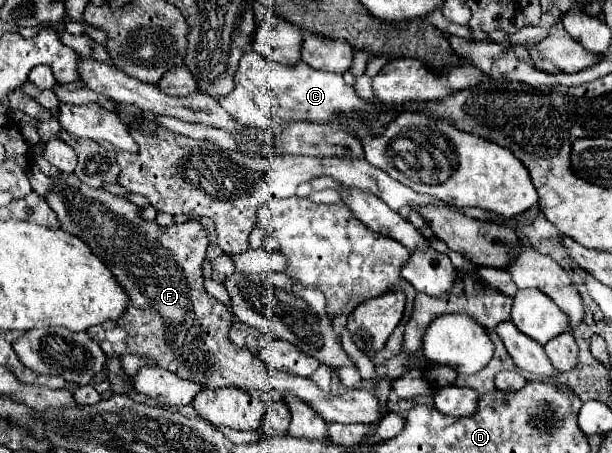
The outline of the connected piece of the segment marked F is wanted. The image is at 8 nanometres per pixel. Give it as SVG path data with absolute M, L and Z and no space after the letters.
M75 174L61 176L63 178L53 178L53 188L45 194L47 204L57 214L61 230L83 240L113 272L115 280L129 296L129 304L117 322L107 320L88 331L109 358L125 354L151 356L157 366L167 368L179 378L193 380L203 388L237 386L241 390L273 388L279 392L295 392L301 400L311 404L327 424L361 422L371 426L383 418L381 400L371 390L353 388L337 396L323 392L309 378L273 368L269 370L257 354L237 348L229 340L227 328L233 324L235 316L205 292L201 268L209 238L207 230L197 220L159 226L153 220L141 218L139 208L127 198L109 194L103 188L91 188Z

